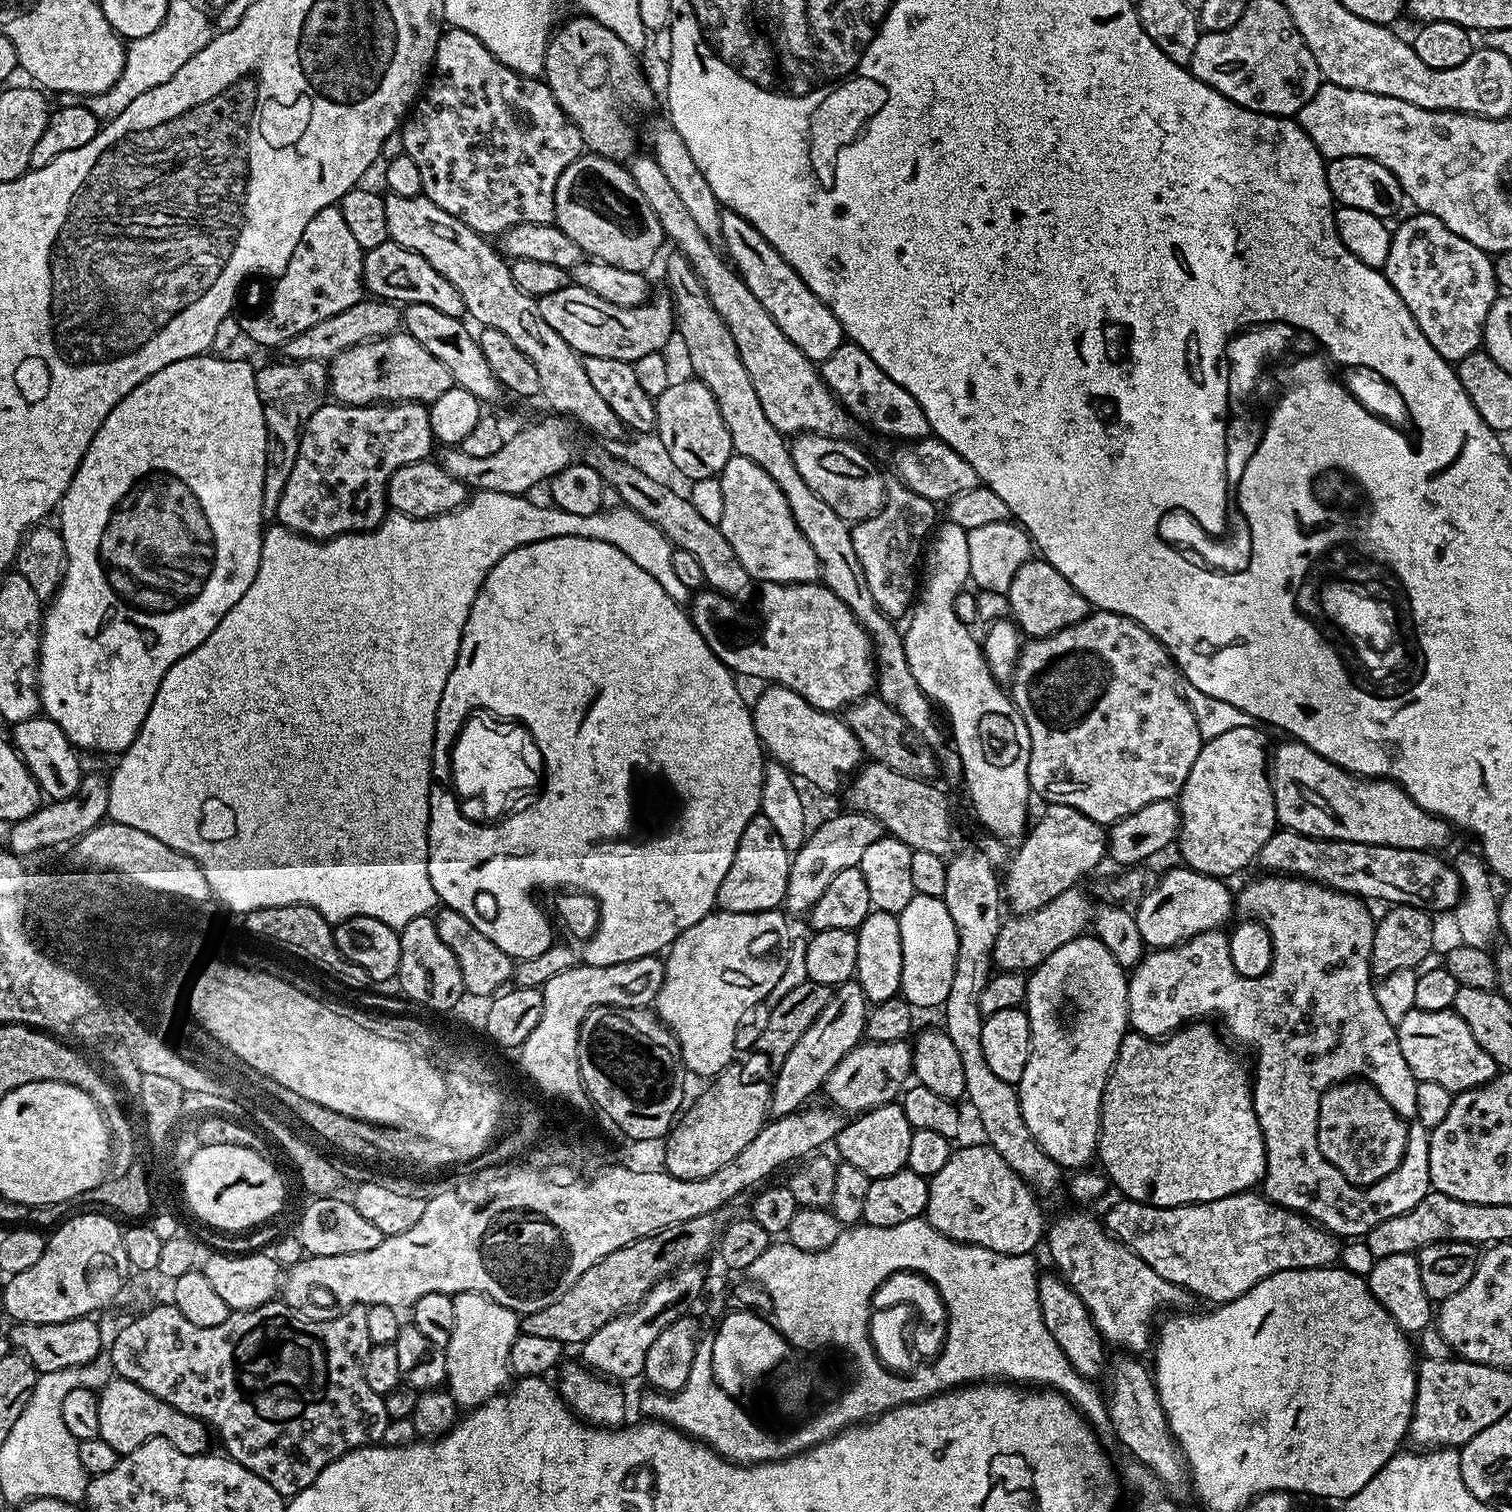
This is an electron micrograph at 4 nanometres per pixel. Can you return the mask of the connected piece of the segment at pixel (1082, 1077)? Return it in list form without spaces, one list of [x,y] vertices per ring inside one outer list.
[[[1085,934],[1054,950],[1027,981],[1026,1011],[1032,1031],[1032,1049],[1018,1085],[1022,1118],[1026,1118],[1026,1126],[1030,1126],[1030,1134],[1038,1146],[1042,1146],[1061,1169],[1080,1170],[1091,1165],[1088,1163],[1097,1155],[1102,1094],[1108,1074],[1116,1066],[1122,1038],[1129,1031],[1128,976],[1101,940]]]

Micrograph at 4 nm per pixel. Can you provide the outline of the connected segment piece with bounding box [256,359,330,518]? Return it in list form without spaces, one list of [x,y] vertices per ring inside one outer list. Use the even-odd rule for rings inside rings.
[[[281,359],[279,363],[256,368],[258,398],[262,402],[268,431],[266,474],[262,482],[264,515],[268,518],[275,517],[282,490],[286,490],[286,482],[290,479],[290,470],[294,470],[294,458],[298,454],[300,436],[304,433],[306,422],[325,403],[330,392],[328,368],[321,361]]]

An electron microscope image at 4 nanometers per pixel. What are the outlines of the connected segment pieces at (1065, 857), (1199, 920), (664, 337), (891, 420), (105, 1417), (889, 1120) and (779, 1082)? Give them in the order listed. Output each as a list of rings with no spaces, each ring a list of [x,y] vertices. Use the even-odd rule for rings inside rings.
[[[1048,804],[1045,809],[1038,822],[1035,821],[1031,825],[1019,843],[1020,848],[1013,853],[1006,868],[1008,872],[1004,874],[1004,896],[1007,905],[1009,902],[1012,908],[1011,911],[1017,915],[1033,913],[1047,902],[1053,901],[1059,894],[1075,887],[1080,882],[1079,879],[1090,873],[1107,855],[1107,831],[1103,825],[1070,806]]]
[[[1187,866],[1179,867],[1170,869],[1153,888],[1151,885],[1135,905],[1138,934],[1142,934],[1149,949],[1172,948],[1192,936],[1223,929],[1223,924],[1234,916],[1233,889],[1228,889],[1221,877],[1207,876]]]
[[[569,286],[562,290],[554,290],[554,294],[546,294],[537,299],[538,314],[557,334],[562,334],[564,341],[579,352],[581,357],[597,356],[598,358],[618,358],[629,362],[643,358],[645,354],[664,352],[667,344],[674,340],[674,329],[677,327],[676,310],[671,295],[653,295],[647,304],[639,304],[636,308],[623,308],[605,302],[598,294],[590,294],[590,290]]]
[[[851,342],[840,344],[838,350],[834,350],[834,354],[830,354],[830,358],[826,358],[819,365],[819,370],[828,389],[835,394],[841,406],[852,415],[852,419],[861,425],[869,424],[874,431],[881,432],[884,436],[897,436],[895,439],[900,442],[923,440],[929,435],[928,419],[922,406],[918,406],[915,398],[902,386],[898,386],[898,382],[894,382],[894,378],[890,378],[890,374],[886,374],[882,366],[878,366],[878,362],[874,362],[874,358],[870,358],[870,354],[866,354],[866,350],[862,350],[857,344]]]
[[[113,1378],[109,1384],[99,1389],[96,1401],[99,1437],[114,1446],[117,1454],[138,1450],[142,1442],[159,1436],[178,1446],[182,1454],[201,1454],[207,1449],[204,1447],[208,1444],[210,1432],[203,1420],[182,1414],[182,1410],[174,1410],[174,1406],[154,1398],[154,1394],[142,1390],[142,1386],[134,1386],[134,1382]]]
[[[899,1103],[884,1104],[849,1119],[844,1129],[836,1135],[834,1148],[840,1151],[839,1159],[843,1163],[858,1166],[858,1170],[862,1170],[869,1180],[877,1180],[907,1168],[912,1130]]]
[[[855,980],[848,981],[839,985],[832,993],[830,1002],[826,1004],[826,1008],[811,1024],[810,1028],[802,1034],[802,1038],[798,1038],[797,1045],[790,1050],[790,1054],[784,1060],[779,1061],[776,1077],[770,1080],[770,1095],[768,1098],[768,1110],[773,1117],[789,1116],[791,1112],[799,1112],[801,1108],[809,1103],[808,1100],[812,1095],[819,1093],[827,1082],[827,1076],[838,1066],[838,1062],[848,1055],[854,1049],[864,1036],[865,1022],[867,1020],[868,1003],[865,998],[864,991],[859,983]]]

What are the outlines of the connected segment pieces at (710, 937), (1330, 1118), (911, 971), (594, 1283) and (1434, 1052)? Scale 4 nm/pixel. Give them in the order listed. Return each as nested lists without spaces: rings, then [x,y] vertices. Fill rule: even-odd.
[[[713,910],[673,939],[666,952],[664,981],[662,990],[658,990],[656,995],[654,1011],[676,1036],[680,1058],[691,1075],[693,1072],[696,1076],[715,1078],[723,1068],[733,1063],[737,1055],[734,1030],[738,1030],[738,1021],[750,1006],[765,1003],[786,968],[787,951],[794,935],[793,929],[788,929],[787,918],[780,910],[750,914]]]
[[[1332,1084],[1330,1094],[1324,1098],[1322,1114],[1320,1114],[1320,1144],[1324,1154],[1340,1166],[1352,1180],[1356,1182],[1370,1182],[1374,1178],[1390,1178],[1400,1170],[1408,1156],[1412,1130],[1423,1130],[1424,1126],[1419,1118],[1400,1112],[1380,1090],[1378,1084]]]
[[[938,896],[910,898],[906,910],[898,913],[902,938],[902,982],[899,995],[913,1009],[939,1009],[950,994],[950,982],[954,982],[954,968],[958,962],[958,930],[954,930],[954,918],[946,910],[946,902]]]
[[[720,1212],[698,1214],[698,1218],[690,1218],[686,1222],[666,1226],[660,1232],[655,1232],[653,1236],[630,1242],[630,1246],[622,1246],[622,1250],[614,1250],[614,1254],[606,1254],[606,1258],[594,1262],[594,1266],[590,1266],[590,1270],[586,1270],[586,1274],[582,1274],[582,1278],[578,1278],[578,1282],[574,1282],[574,1286],[570,1286],[570,1290],[566,1290],[566,1294],[562,1294],[558,1302],[553,1302],[551,1306],[545,1306],[542,1310],[527,1313],[520,1321],[521,1333],[535,1334],[538,1338],[554,1338],[554,1342],[562,1346],[584,1345],[598,1330],[602,1330],[602,1326],[606,1326],[606,1322],[610,1322],[621,1312],[636,1307],[641,1298],[664,1277],[672,1275],[677,1268],[703,1261],[703,1256],[711,1248],[713,1251],[717,1247],[726,1223],[725,1217],[722,1217]]]
[[[1412,1008],[1396,1025],[1398,1046],[1402,1050],[1402,1058],[1406,1058],[1406,1066],[1416,1076],[1417,1081],[1436,1082],[1444,1086],[1450,1093],[1465,1092],[1477,1088],[1479,1084],[1490,1082],[1498,1074],[1498,1066],[1478,1042],[1474,1042],[1474,1034],[1470,1034],[1470,1026],[1462,1022],[1456,1013],[1427,1012]]]

